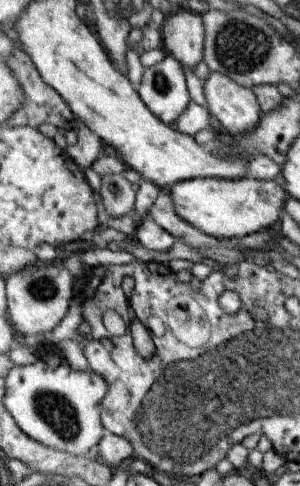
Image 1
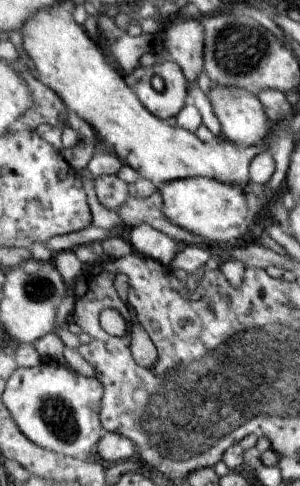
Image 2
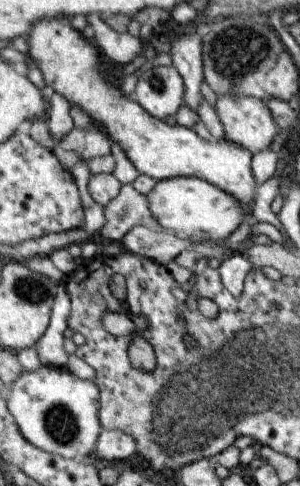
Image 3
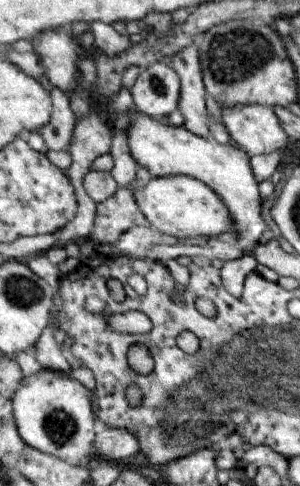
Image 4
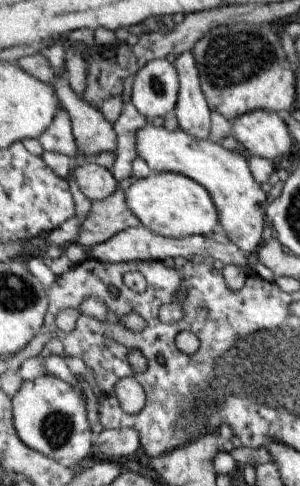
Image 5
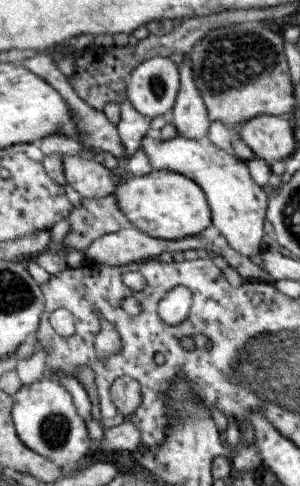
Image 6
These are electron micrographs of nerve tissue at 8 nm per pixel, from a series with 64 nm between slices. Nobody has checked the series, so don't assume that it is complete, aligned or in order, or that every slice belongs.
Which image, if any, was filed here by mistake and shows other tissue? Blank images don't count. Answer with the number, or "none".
none

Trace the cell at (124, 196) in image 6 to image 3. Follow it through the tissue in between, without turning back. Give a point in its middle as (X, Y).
(194, 209)

